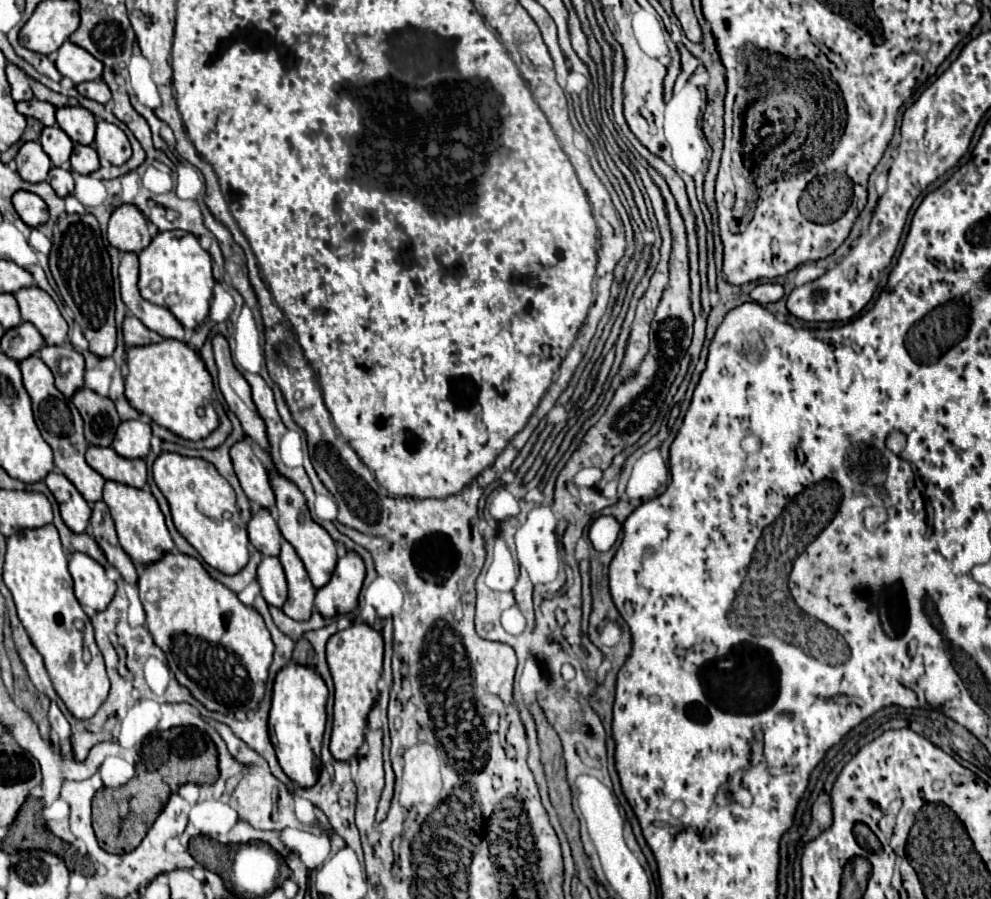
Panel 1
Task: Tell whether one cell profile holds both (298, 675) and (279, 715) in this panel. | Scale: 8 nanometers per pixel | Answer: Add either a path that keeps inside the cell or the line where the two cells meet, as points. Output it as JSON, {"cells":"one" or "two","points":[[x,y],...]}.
{"cells":"one","points":[[283,714]]}

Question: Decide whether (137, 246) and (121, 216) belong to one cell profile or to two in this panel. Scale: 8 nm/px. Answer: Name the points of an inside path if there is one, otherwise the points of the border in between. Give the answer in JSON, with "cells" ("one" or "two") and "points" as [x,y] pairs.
{"cells":"one","points":[[132,231]]}

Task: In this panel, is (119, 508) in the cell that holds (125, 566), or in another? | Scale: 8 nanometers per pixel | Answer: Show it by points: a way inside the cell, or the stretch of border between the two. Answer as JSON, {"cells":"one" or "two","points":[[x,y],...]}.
{"cells":"two","points":[[103,500],[108,505],[110,514],[114,519],[120,546],[130,557],[130,560],[135,562],[135,565],[139,568]]}

